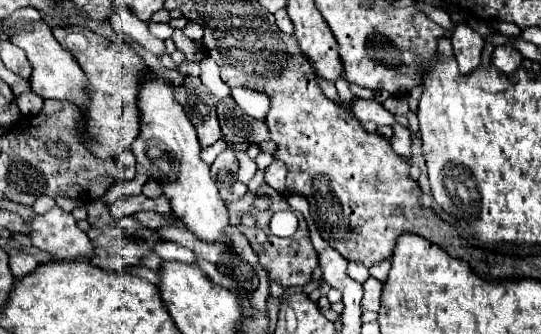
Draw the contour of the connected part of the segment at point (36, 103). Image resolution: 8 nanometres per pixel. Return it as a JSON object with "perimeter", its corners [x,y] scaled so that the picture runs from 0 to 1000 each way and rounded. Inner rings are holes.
{"perimeter":[[[63,275],[37,281],[37,287],[30,293],[30,305],[33,305],[37,335],[48,341],[48,347],[63,347],[63,341],[70,341],[70,335],[78,329],[78,311],[81,311],[81,299],[78,299],[70,281],[63,281]]]}

